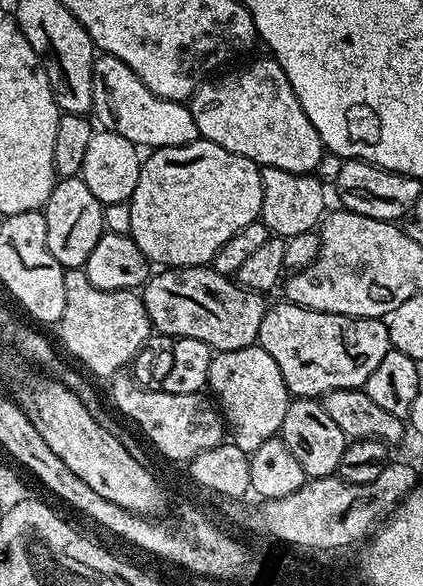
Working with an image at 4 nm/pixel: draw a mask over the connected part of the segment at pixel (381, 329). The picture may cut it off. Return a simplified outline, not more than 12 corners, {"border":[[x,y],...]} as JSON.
{"border":[[265,308],[258,344],[293,398],[359,389],[392,348],[378,317]]}

